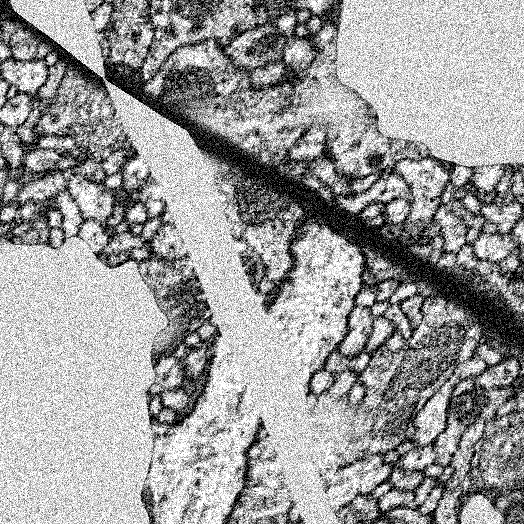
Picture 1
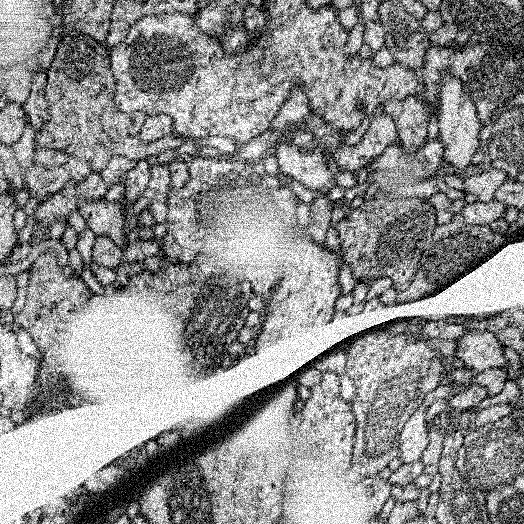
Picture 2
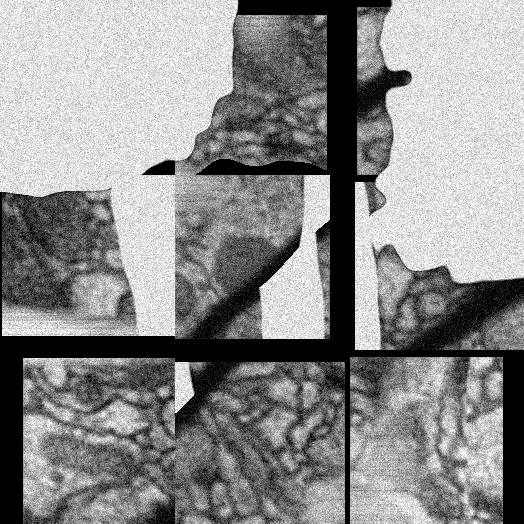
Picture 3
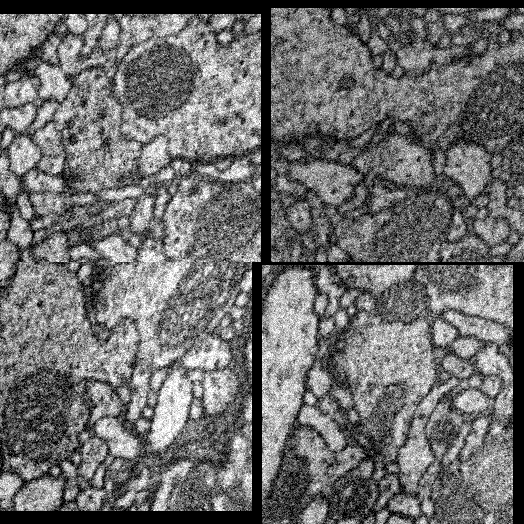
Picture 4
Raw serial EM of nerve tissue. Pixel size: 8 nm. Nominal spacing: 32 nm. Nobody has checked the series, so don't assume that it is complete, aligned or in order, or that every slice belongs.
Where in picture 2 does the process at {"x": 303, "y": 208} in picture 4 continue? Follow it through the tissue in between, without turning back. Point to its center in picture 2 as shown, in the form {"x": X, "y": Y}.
{"x": 285, "y": 199}

